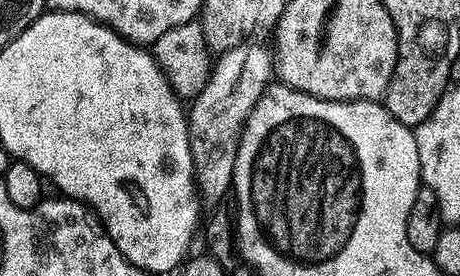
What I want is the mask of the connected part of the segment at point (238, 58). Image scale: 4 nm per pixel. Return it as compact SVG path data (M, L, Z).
M244 42L222 53L214 61L205 90L201 90L201 94L189 104L189 146L195 163L197 188L204 201L219 200L226 192L228 195L232 191L243 128L247 125L249 114L273 80L272 49L268 45L266 48L263 44L255 43Z

